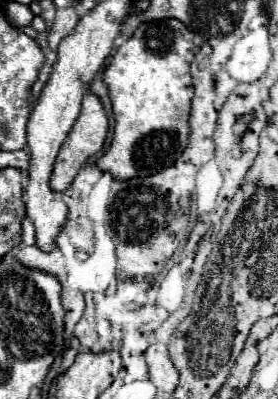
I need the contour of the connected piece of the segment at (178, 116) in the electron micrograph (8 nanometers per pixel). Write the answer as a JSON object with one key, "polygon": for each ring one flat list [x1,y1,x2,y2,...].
{"polygon":[[162,19,162,21,140,23,136,33,116,49,112,63,104,71,104,81,108,83,116,125,114,125,114,139,110,149,96,163,102,171,112,173,116,179,148,177,170,167,182,155,182,151,188,145,188,135,190,135,188,119,190,119,190,105,194,97,190,63,194,55,200,51,200,47,202,47,202,37,198,33,188,31,182,21]]}

